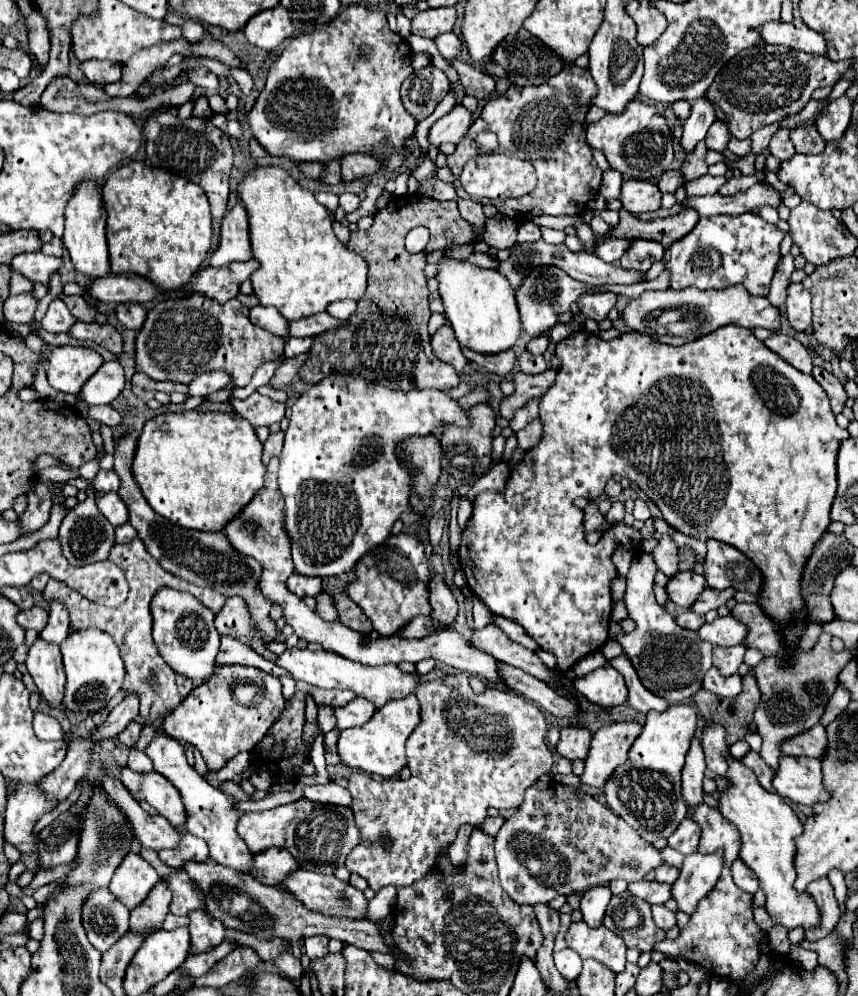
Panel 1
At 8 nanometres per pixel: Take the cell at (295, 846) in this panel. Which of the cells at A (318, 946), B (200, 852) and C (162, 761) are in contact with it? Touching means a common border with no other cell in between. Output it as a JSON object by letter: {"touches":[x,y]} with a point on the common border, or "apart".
{"A":"apart","B":"apart","C":{"touches":[241,837]}}

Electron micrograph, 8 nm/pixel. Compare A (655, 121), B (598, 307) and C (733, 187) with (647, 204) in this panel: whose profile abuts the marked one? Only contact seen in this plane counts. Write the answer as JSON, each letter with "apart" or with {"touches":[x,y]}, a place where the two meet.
{"A":{"touches":[639,179]},"B":"apart","C":"apart"}

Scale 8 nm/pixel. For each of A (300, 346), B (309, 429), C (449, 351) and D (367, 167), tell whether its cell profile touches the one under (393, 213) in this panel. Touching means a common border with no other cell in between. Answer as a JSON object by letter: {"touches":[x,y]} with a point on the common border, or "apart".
{"A":{"touches":[310,346]},"B":{"touches":[379,383]},"C":{"touches":[441,359]},"D":"apart"}

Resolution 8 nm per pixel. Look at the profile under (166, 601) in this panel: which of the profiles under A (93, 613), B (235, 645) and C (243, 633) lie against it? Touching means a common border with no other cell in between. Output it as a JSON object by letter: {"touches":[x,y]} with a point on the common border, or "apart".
{"A":{"touches":[152,619]},"B":{"touches":[216,652]},"C":{"touches":[215,627]}}

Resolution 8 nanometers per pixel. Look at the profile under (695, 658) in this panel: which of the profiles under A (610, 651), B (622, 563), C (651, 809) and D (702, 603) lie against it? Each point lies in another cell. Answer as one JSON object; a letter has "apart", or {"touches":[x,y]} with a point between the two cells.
{"A":{"touches":[618,643]},"B":{"touches":[630,564]},"C":{"touches":[679,703]},"D":"apart"}

